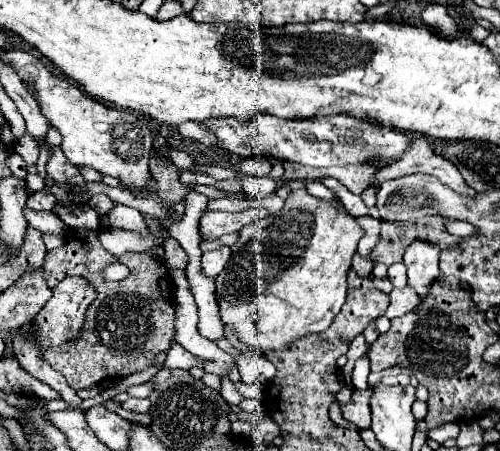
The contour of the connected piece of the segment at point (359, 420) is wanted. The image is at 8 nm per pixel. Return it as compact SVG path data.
M371 388L361 390L361 392L357 390L357 392L353 392L351 402L341 406L341 416L347 422L353 422L361 430L369 428L369 392L371 392Z

